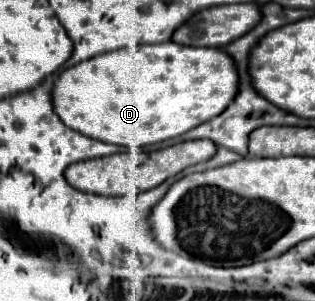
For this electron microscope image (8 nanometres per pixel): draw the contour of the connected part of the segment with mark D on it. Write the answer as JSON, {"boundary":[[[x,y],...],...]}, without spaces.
{"boundary":[[[167,41],[159,45],[117,49],[65,69],[55,83],[53,105],[67,127],[87,137],[123,147],[143,147],[183,135],[189,129],[211,121],[227,109],[231,99],[235,99],[235,91],[239,91],[239,73],[235,61],[223,49],[189,47]]]}

